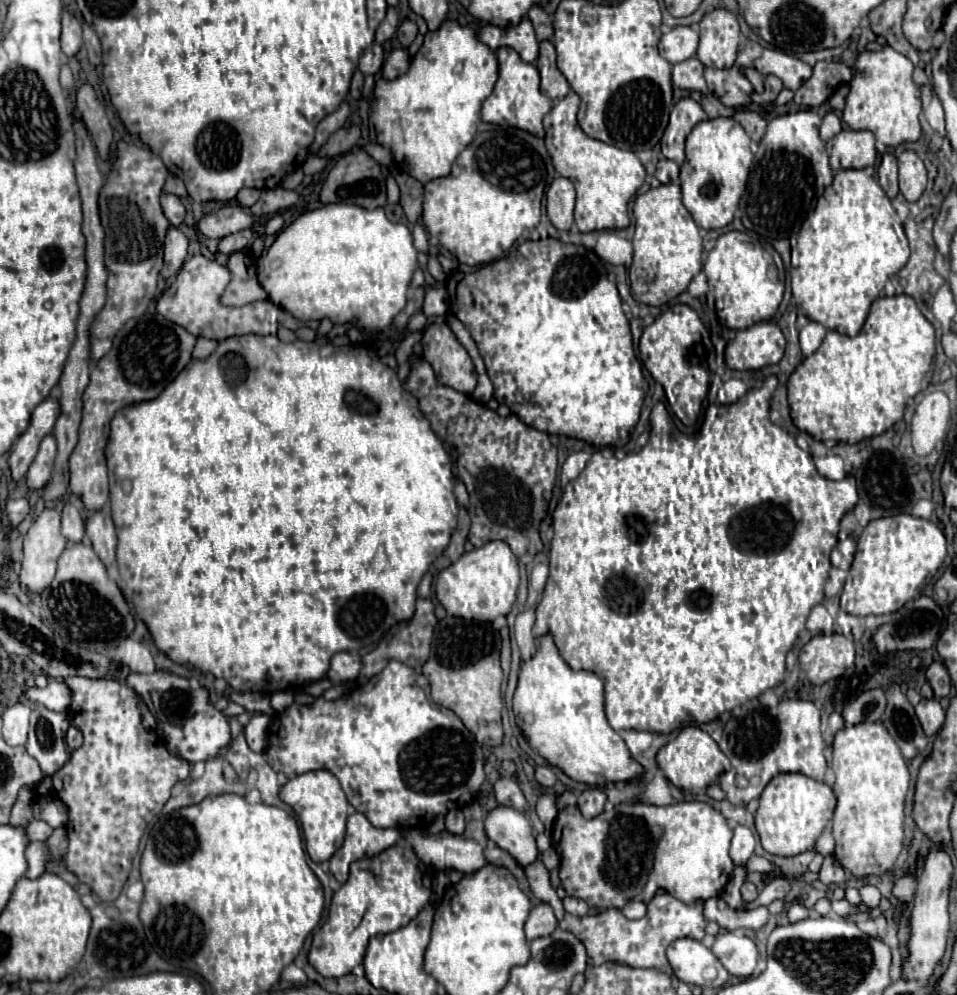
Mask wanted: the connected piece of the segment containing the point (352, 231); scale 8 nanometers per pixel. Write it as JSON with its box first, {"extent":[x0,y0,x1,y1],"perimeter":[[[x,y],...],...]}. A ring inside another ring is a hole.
{"extent":[258,204,418,332],"perimeter":[[[328,204],[302,214],[278,234],[266,256],[258,260],[258,280],[268,292],[268,300],[298,320],[328,318],[332,324],[352,324],[364,332],[382,332],[404,308],[416,264],[418,250],[406,224],[390,222],[382,208],[364,210],[354,204]]]}

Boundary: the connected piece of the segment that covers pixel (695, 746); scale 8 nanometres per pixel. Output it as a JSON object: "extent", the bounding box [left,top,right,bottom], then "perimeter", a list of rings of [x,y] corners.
{"extent":[656,725,731,794],"perimeter":[[[692,725],[682,728],[674,740],[670,740],[664,748],[660,748],[656,760],[658,760],[658,766],[664,770],[666,778],[676,788],[690,794],[706,790],[720,774],[731,769],[730,760],[722,754],[718,744],[704,730]]]}

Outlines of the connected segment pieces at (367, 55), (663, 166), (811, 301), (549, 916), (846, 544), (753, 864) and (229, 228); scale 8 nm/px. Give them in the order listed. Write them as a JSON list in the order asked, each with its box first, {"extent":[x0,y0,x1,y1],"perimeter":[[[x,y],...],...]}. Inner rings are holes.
[{"extent":[359,43,384,75],"perimeter":[[[374,43],[371,48],[366,50],[359,60],[359,70],[364,75],[375,75],[380,72],[384,62],[384,49]]]},{"extent":[656,158,680,184],"perimeter":[[[664,158],[664,160],[660,160],[660,162],[658,162],[656,178],[661,184],[668,184],[670,181],[674,182],[674,184],[680,184],[680,180],[678,180],[679,171],[680,169],[676,162],[672,162],[672,160],[666,160],[666,158]]]},{"extent":[791,170,910,336],"perimeter":[[[840,170],[820,196],[814,212],[804,220],[797,246],[791,250],[792,298],[810,320],[822,324],[826,330],[844,328],[846,336],[856,336],[864,326],[872,302],[884,290],[886,280],[908,262],[908,256],[910,250],[903,224],[880,184],[864,170]]]},{"extent":[526,904,558,940],"perimeter":[[[538,904],[536,908],[532,908],[528,920],[526,920],[526,938],[534,940],[540,936],[550,936],[558,926],[558,920],[550,908],[550,904]]]},{"extent":[830,537,856,570],"perimeter":[[[852,537],[839,541],[830,554],[832,566],[848,570],[853,562],[856,546],[856,540]]]},{"extent":[748,856,772,872],"perimeter":[[[752,856],[750,858],[750,862],[748,862],[748,870],[750,872],[768,872],[772,866],[770,866],[770,862],[764,858],[764,856]]]},{"extent":[198,204,254,238],"perimeter":[[[228,204],[220,212],[210,214],[204,220],[200,220],[198,230],[208,238],[222,238],[226,234],[234,234],[244,228],[252,228],[252,224],[254,224],[254,218],[246,210],[242,210],[236,204]]]}]

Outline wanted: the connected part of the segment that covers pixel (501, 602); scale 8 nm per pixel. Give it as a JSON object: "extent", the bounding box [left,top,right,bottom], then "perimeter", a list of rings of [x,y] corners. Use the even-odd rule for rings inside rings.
{"extent":[436,540,520,622],"perimeter":[[[496,540],[484,544],[482,548],[474,548],[462,554],[458,562],[442,570],[436,580],[436,598],[450,616],[492,622],[494,618],[506,616],[512,610],[512,604],[516,602],[518,584],[520,584],[518,558],[512,554],[508,544]]]}

